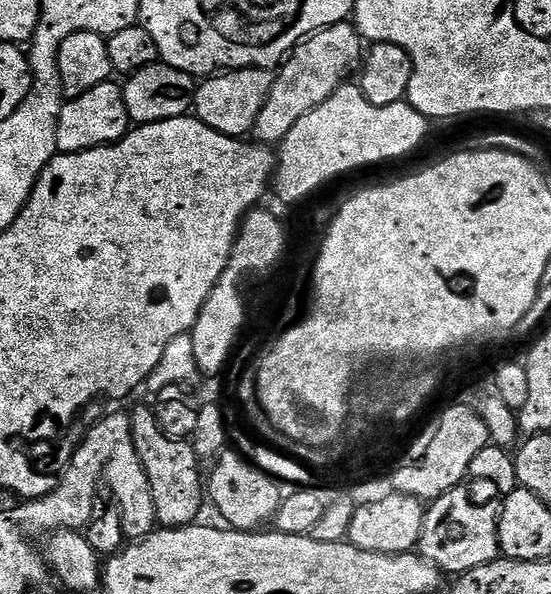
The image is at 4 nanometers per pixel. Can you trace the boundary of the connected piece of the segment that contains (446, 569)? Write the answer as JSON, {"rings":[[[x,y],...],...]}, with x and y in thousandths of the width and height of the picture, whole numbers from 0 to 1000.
{"rings":[[[837,820],[806,830],[775,852],[770,867],[759,929],[808,966],[851,965],[855,958],[886,951],[909,936],[904,907],[907,850],[862,850],[846,823]]]}

